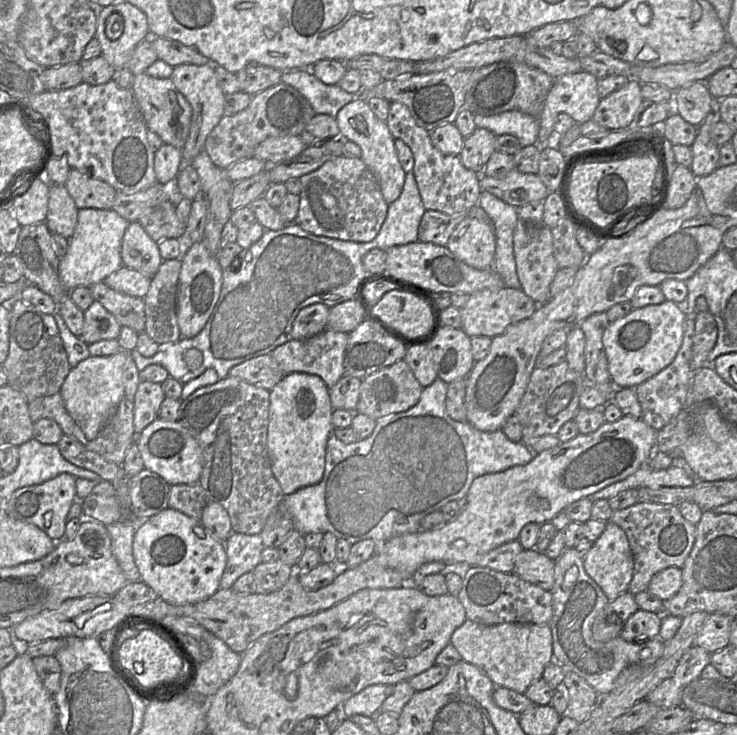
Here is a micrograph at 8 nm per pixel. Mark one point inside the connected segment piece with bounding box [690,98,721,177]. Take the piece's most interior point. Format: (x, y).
(705, 153)

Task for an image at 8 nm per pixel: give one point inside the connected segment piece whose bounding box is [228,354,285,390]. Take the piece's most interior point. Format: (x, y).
(263, 371)

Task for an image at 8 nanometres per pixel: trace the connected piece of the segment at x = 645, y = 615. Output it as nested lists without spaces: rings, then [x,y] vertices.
[[[639,609],[628,618],[620,636],[631,643],[643,643],[657,638],[661,619],[661,614]]]

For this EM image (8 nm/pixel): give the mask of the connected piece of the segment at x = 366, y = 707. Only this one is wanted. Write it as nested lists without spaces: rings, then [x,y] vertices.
[[[374,684],[364,688],[343,703],[341,707],[343,717],[350,718],[353,715],[375,717],[381,711],[386,699],[385,690],[384,684]]]

